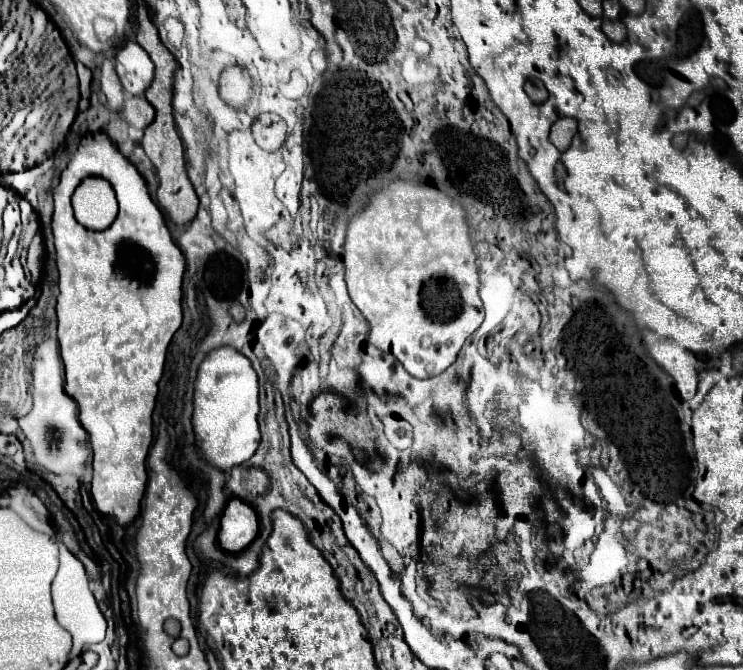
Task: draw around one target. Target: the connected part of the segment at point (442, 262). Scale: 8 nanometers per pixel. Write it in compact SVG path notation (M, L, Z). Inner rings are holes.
M390 181L386 183L374 197L368 197L366 205L362 205L360 211L356 211L350 221L348 221L348 231L346 231L346 243L344 243L344 279L348 285L348 293L352 303L360 309L364 319L370 323L370 335L368 343L378 347L380 351L390 351L402 365L404 369L416 377L416 379L428 379L440 375L446 367L450 367L456 361L456 355L464 341L482 325L484 321L484 309L482 309L482 299L478 295L480 289L480 277L478 277L478 267L476 267L476 253L474 245L470 239L470 227L464 217L462 205L458 205L452 197L442 193L440 189L434 189L432 185L424 185L418 181Z

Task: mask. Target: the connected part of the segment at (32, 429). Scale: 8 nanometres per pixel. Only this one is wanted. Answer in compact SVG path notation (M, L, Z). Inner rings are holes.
M46 339L38 345L32 363L32 411L18 419L24 437L30 441L36 463L56 475L82 477L90 457L90 441L78 419L78 405L64 391L64 369L56 339Z

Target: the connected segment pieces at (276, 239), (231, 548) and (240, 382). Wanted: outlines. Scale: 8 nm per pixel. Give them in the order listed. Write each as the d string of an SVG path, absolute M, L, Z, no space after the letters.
M278 221L270 231L264 233L264 237L266 237L266 241L272 243L274 247L282 247L282 249L286 249L286 251L292 251L296 243L294 243L294 239L290 237L290 233L292 233L292 221L290 221L290 223L288 223L288 221Z
M232 497L220 517L220 529L218 529L218 545L226 549L228 553L244 551L250 541L254 541L258 533L258 517L256 511L246 505L244 501L238 501L238 497Z
M218 347L210 351L198 367L194 395L192 425L200 459L230 473L232 467L248 461L260 443L258 431L258 375L252 363L234 347Z

